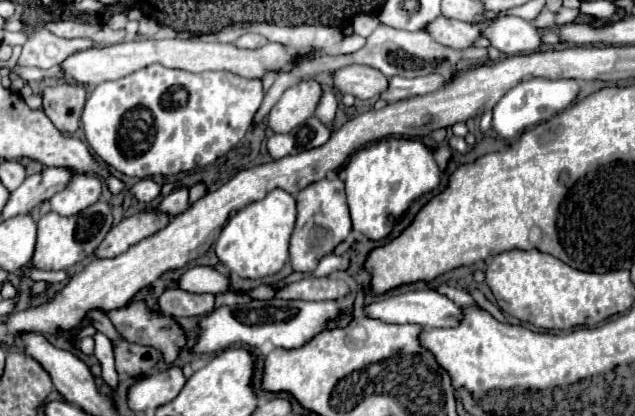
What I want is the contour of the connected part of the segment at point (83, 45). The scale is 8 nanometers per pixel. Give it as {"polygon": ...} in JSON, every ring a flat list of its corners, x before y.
{"polygon":[[46,30,26,32,26,36,28,42,24,44,18,66,38,66,42,70,62,64,68,56,76,52,110,46,110,44,98,44,92,38,60,38]]}

